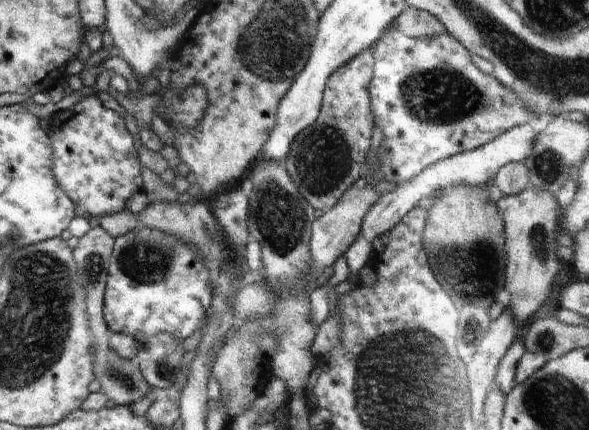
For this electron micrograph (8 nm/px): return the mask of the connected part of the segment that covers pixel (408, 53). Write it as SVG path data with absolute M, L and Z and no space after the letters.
M392 25L382 32L371 49L375 63L373 79L368 86L369 103L373 123L382 133L377 159L383 181L399 186L439 161L482 147L513 127L541 119L533 111L527 111L525 103L498 83L495 77L479 71L473 63L473 55L447 31L416 39L402 35Z

